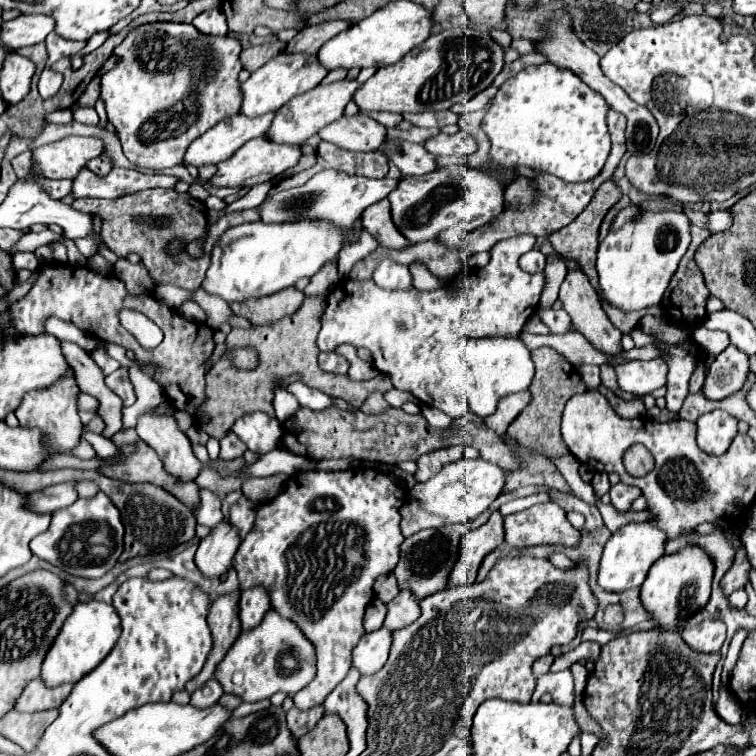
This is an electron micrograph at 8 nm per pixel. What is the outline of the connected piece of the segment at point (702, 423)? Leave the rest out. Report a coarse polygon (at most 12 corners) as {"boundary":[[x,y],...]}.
{"boundary":[[724,410],[698,418],[698,446],[724,454],[738,420]]}

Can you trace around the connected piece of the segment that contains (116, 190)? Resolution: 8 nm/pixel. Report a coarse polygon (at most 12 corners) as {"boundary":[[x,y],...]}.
{"boundary":[[112,168],[74,178],[74,198],[120,198],[148,188],[174,188],[178,178]]}

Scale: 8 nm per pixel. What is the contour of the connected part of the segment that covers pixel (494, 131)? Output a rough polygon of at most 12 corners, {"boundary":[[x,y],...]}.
{"boundary":[[548,62],[498,90],[492,160],[588,182],[610,106]]}

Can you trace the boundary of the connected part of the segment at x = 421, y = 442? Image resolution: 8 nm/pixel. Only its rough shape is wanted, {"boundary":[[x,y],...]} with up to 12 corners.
{"boundary":[[300,408],[286,450],[384,464],[460,444],[400,408]]}

